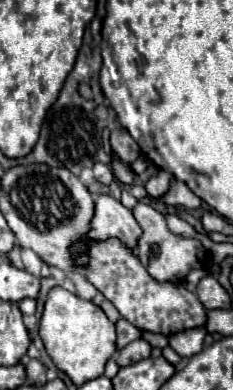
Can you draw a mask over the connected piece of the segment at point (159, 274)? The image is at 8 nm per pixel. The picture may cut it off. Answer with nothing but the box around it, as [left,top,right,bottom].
[132,203,208,283]

